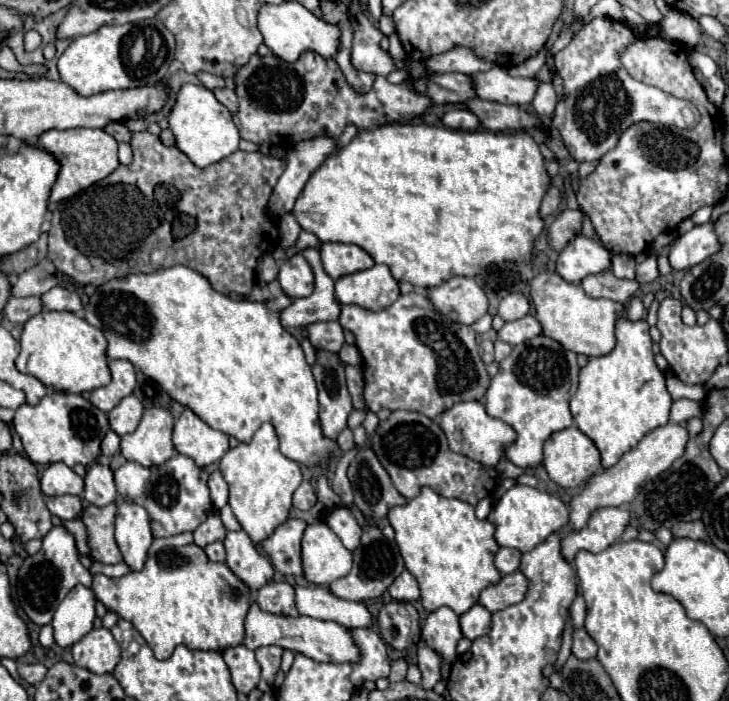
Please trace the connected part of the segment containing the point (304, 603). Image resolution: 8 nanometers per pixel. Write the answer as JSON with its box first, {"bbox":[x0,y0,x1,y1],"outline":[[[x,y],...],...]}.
{"bbox":[295,587,373,629],"outline":[[[295,587],[295,601],[301,615],[335,621],[347,629],[373,627],[373,615],[363,603],[339,599],[323,587]]]}

